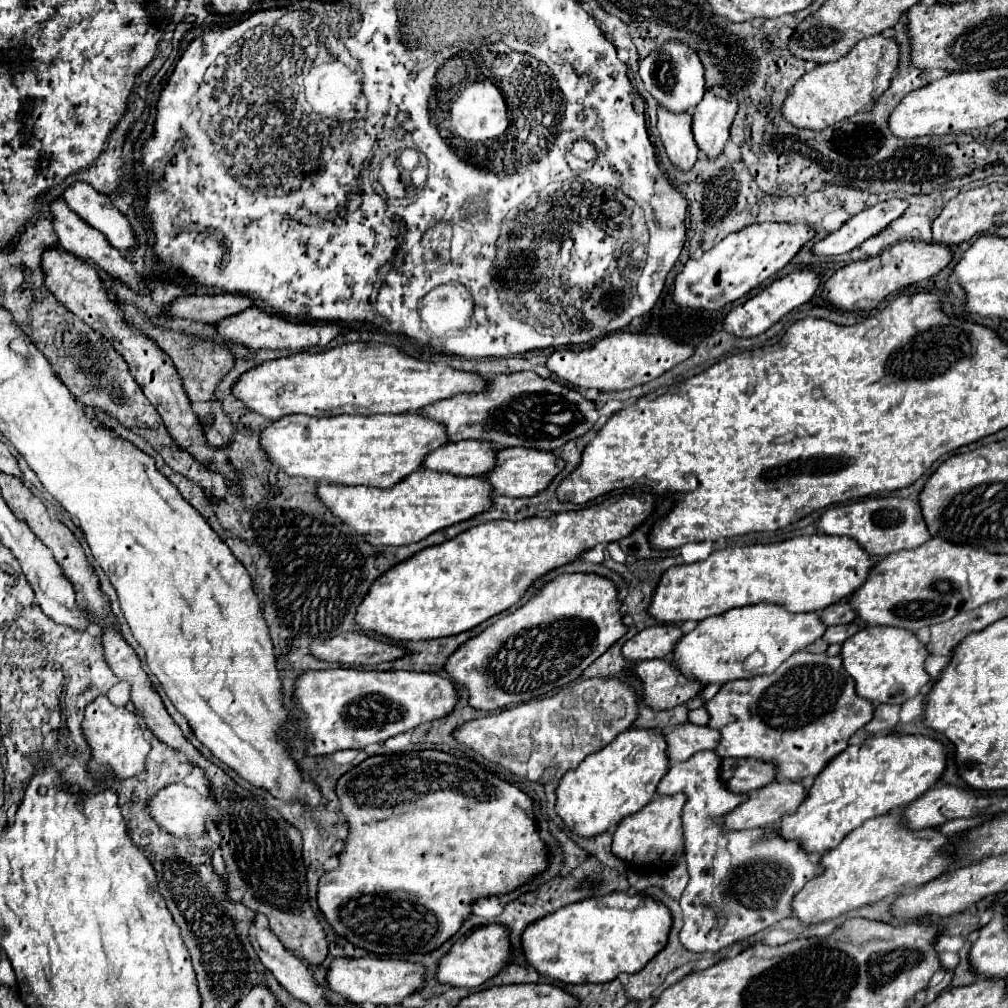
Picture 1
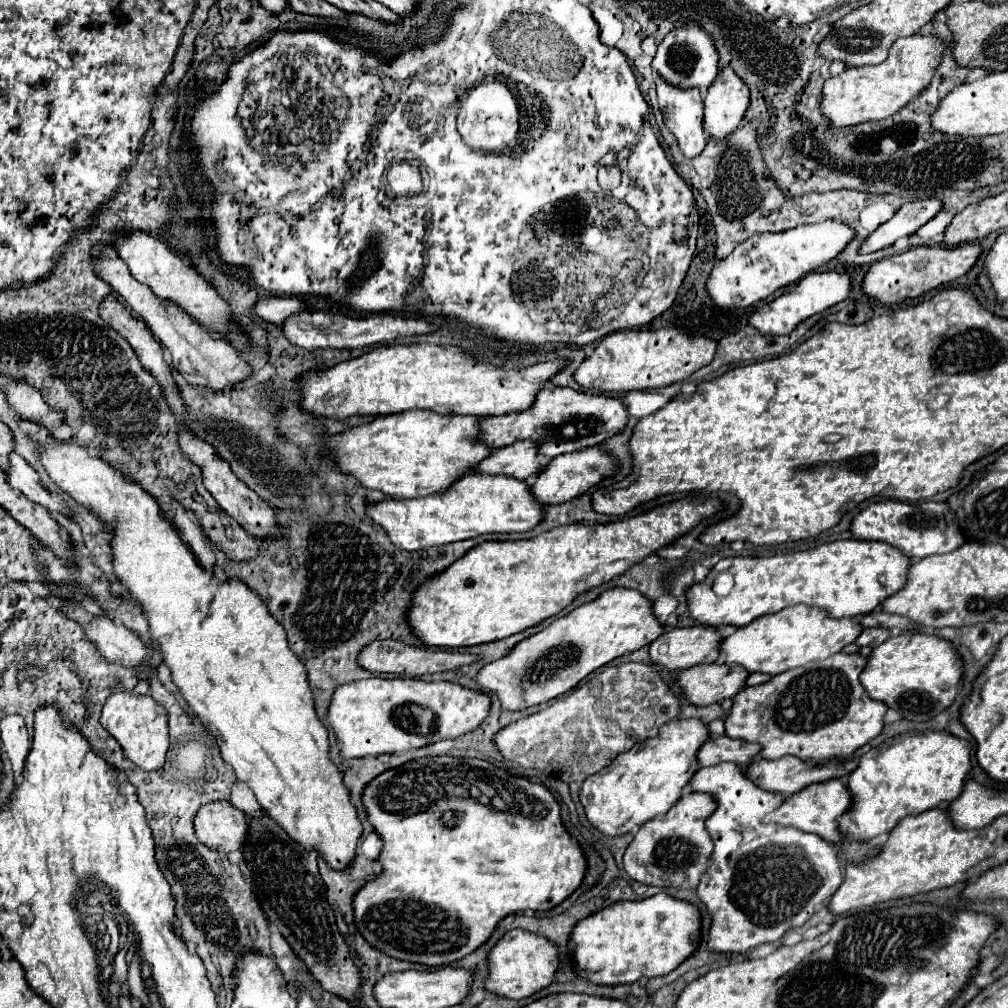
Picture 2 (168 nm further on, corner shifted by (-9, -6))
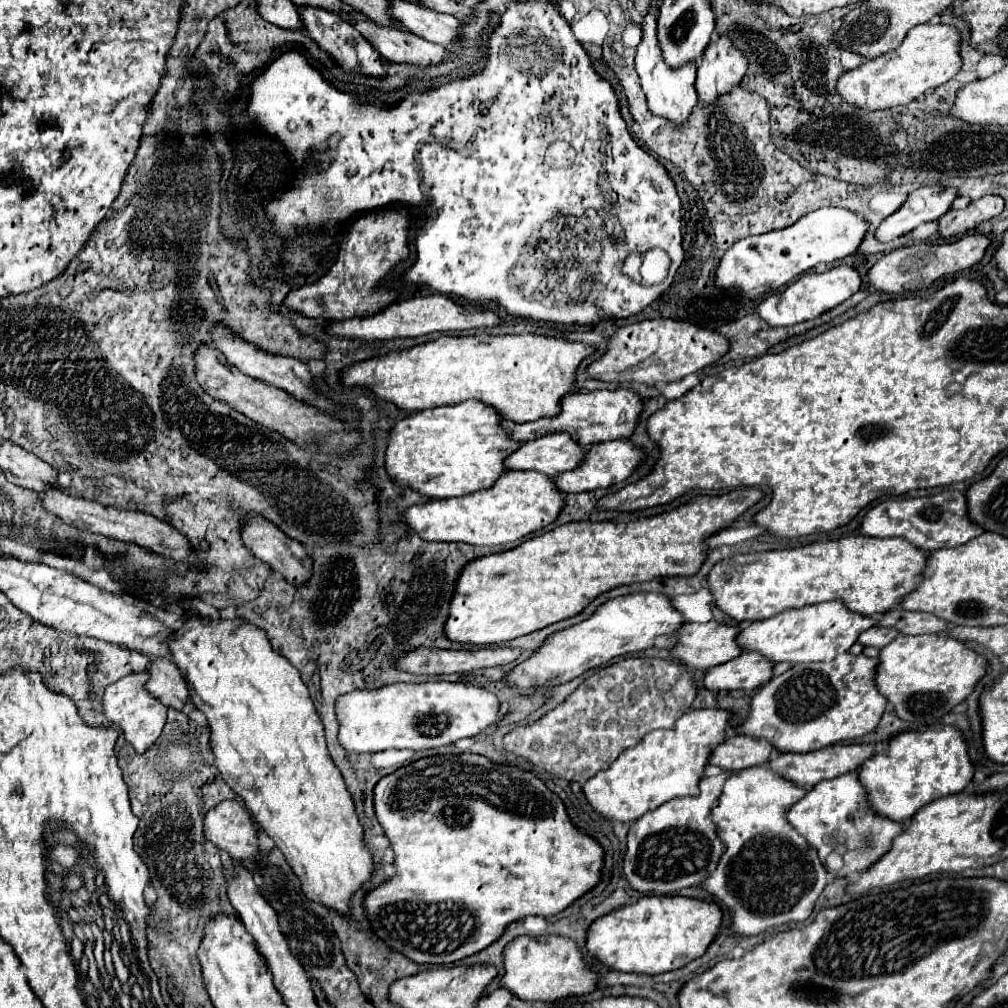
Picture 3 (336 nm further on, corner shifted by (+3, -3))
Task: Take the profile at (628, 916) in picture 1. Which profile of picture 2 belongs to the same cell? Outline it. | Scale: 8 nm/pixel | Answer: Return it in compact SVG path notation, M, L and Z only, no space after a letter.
M662 892L644 900L616 902L588 916L586 920L576 924L570 944L576 946L574 960L578 964L580 978L590 980L594 984L630 984L642 976L648 976L648 978L666 976L674 968L678 968L686 958L690 958L696 952L700 944L700 930L702 930L702 916L698 906Z

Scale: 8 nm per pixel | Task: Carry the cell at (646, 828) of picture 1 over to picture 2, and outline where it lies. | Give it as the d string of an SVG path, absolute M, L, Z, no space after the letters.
M692 792L682 796L666 816L652 818L642 824L634 840L624 854L624 870L630 878L646 886L660 888L696 888L708 868L708 860L714 852L714 842L704 826L706 818L716 810L716 800L706 792Z

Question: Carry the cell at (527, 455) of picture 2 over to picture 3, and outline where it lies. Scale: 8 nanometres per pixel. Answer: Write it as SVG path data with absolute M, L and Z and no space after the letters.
M552 433L534 441L524 443L518 451L512 451L504 467L518 471L538 471L554 479L558 473L574 469L584 457L580 447L568 433Z

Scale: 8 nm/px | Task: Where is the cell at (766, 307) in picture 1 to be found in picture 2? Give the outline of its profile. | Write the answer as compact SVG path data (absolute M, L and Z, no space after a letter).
M810 272L790 292L778 296L770 304L764 304L750 316L750 324L762 334L790 334L806 318L824 312L826 308L846 300L850 296L850 276L838 272Z

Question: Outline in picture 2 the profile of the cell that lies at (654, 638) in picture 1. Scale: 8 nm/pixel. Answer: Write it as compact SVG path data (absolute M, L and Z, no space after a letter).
M692 626L692 628L674 628L664 632L658 640L650 644L650 658L654 664L664 666L666 670L686 670L698 664L712 664L720 656L722 634L712 626Z

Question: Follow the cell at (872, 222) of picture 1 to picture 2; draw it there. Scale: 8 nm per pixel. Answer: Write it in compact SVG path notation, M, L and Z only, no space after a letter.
M936 198L926 200L914 200L904 204L896 216L882 226L878 226L862 244L862 252L870 254L882 248L892 246L902 236L912 236L920 226L930 222L938 212L942 210L942 202Z

